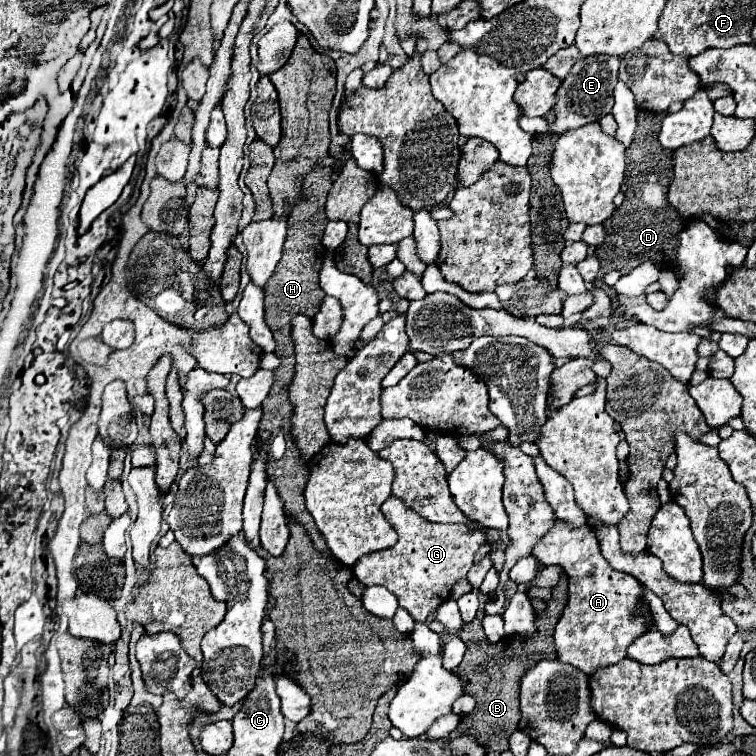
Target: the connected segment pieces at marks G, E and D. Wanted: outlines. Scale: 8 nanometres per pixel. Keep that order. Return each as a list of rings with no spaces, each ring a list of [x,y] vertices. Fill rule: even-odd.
[[[389,497],[381,509],[399,533],[399,541],[391,549],[365,555],[363,561],[353,567],[353,573],[367,587],[387,587],[397,597],[399,607],[403,607],[415,621],[425,621],[435,607],[447,601],[455,581],[467,575],[477,549],[485,541],[485,535],[471,533],[465,525],[431,523],[413,509],[405,507],[405,503],[397,497]]]
[[[589,55],[581,57],[571,73],[565,77],[559,93],[557,93],[557,105],[555,111],[555,123],[543,121],[543,117],[519,117],[519,127],[527,133],[565,133],[569,129],[583,127],[587,123],[599,121],[603,115],[611,113],[613,107],[613,89],[617,85],[617,69],[619,69],[619,57],[613,55]]]
[[[639,111],[637,115],[637,133],[633,139],[633,145],[627,149],[627,171],[625,171],[625,181],[621,191],[625,193],[625,201],[621,207],[615,209],[615,213],[603,223],[605,227],[605,241],[595,249],[595,257],[601,261],[603,271],[607,269],[617,269],[619,273],[629,273],[631,269],[639,267],[645,261],[651,261],[657,265],[657,269],[669,269],[673,273],[679,271],[677,265],[677,237],[685,227],[685,217],[679,215],[667,201],[667,191],[673,179],[673,150],[661,147],[659,143],[659,125],[661,125],[661,115],[659,113],[651,113],[651,111]]]

